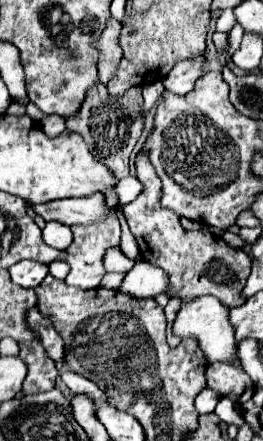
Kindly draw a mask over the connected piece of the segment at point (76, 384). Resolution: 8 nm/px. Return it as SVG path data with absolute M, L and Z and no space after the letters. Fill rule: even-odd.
M66 370L61 374L61 379L73 395L84 393L92 397L95 401L107 400L105 391L102 391L94 382L79 374Z

